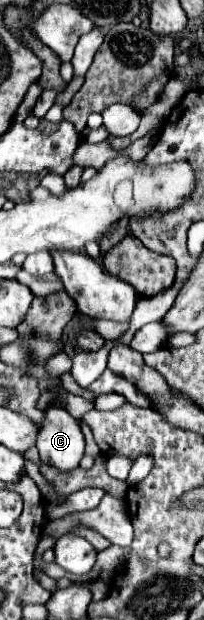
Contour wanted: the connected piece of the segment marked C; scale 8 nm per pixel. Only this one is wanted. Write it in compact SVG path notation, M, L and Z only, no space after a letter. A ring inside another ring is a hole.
M58 400L50 402L44 414L36 440L40 460L50 462L60 470L74 470L84 456L84 434L80 422L72 418Z

